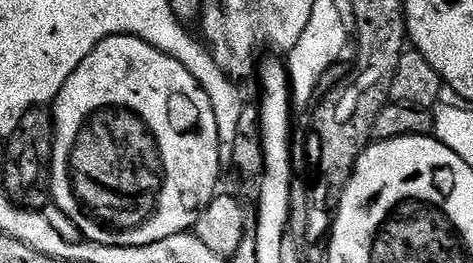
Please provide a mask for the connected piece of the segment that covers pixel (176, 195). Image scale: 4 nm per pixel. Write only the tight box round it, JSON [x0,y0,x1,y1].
[50,34,224,246]

